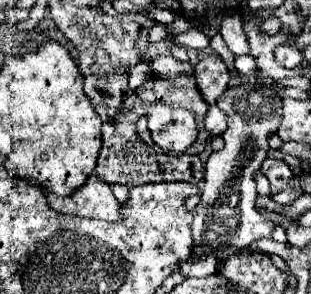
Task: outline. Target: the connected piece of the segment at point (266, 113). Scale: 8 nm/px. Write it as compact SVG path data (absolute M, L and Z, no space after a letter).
M228 89L216 103L228 113L228 127L222 133L224 149L212 153L204 165L204 183L200 203L192 215L192 239L194 261L180 267L184 277L208 277L216 273L216 251L222 247L248 247L262 237L272 237L274 225L264 219L256 209L256 173L260 173L262 161L268 157L268 139L274 135L282 121L280 97L238 97L236 89Z

